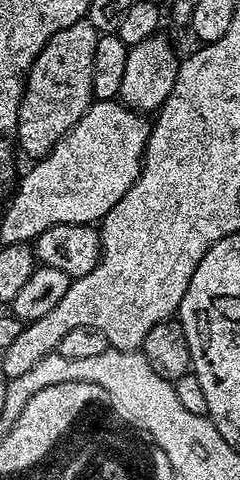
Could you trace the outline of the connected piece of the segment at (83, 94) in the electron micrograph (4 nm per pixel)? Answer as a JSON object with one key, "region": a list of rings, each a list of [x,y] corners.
{"region":[[[84,19],[73,23],[73,27],[57,31],[57,35],[53,35],[53,39],[45,43],[45,47],[27,70],[19,108],[17,145],[20,150],[23,148],[31,159],[47,157],[49,151],[53,151],[55,142],[61,140],[91,106],[93,51],[97,47],[99,36],[90,21]]]}

